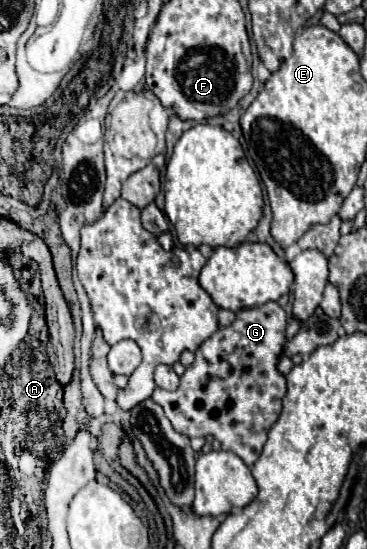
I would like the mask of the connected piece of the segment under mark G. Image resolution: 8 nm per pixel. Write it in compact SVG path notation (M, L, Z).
M266 302L260 308L240 310L230 326L220 326L216 334L202 342L196 350L196 360L180 376L180 386L174 392L156 388L152 394L152 400L164 408L174 430L188 438L212 436L220 442L222 450L238 454L246 466L252 466L264 448L270 426L280 416L282 398L286 394L286 378L276 368L286 344L286 324L286 312L278 302Z

